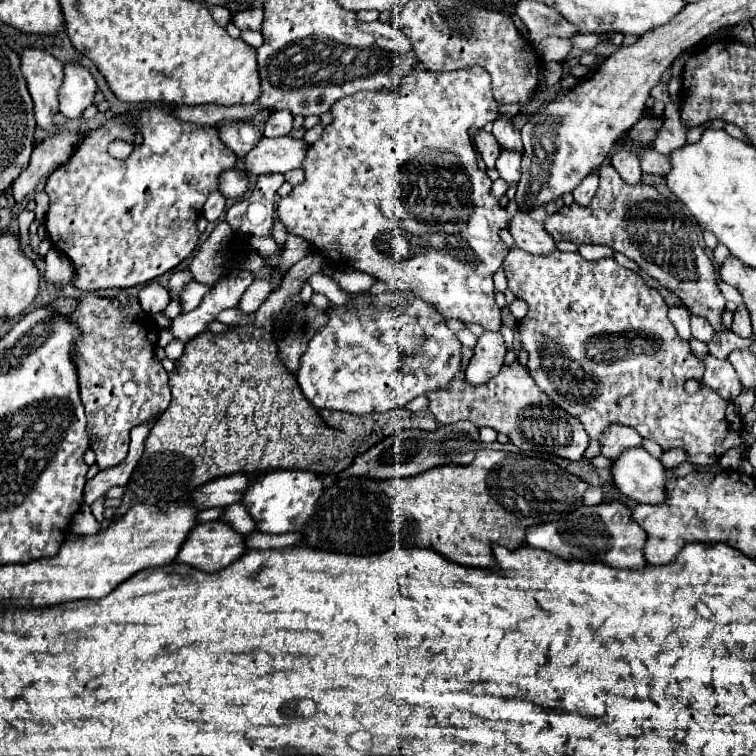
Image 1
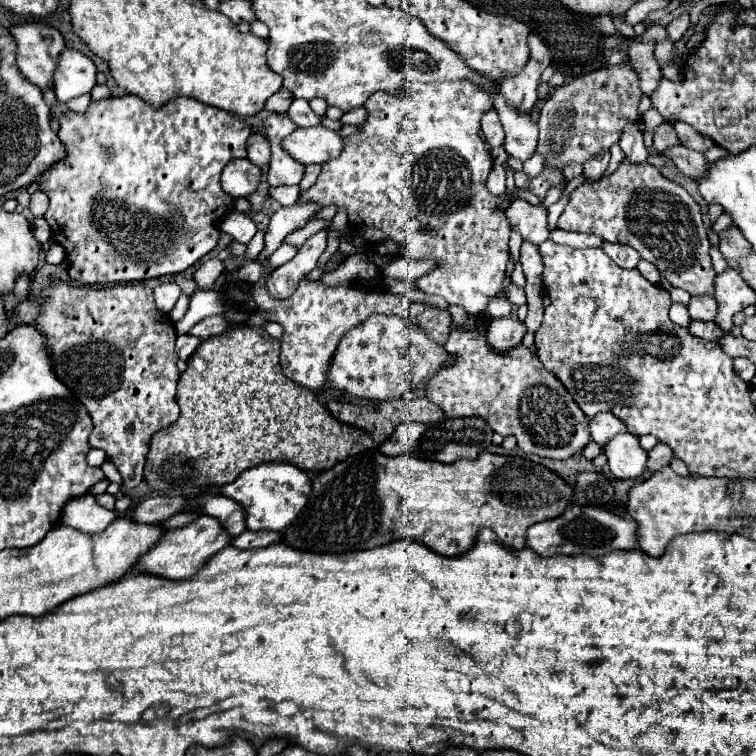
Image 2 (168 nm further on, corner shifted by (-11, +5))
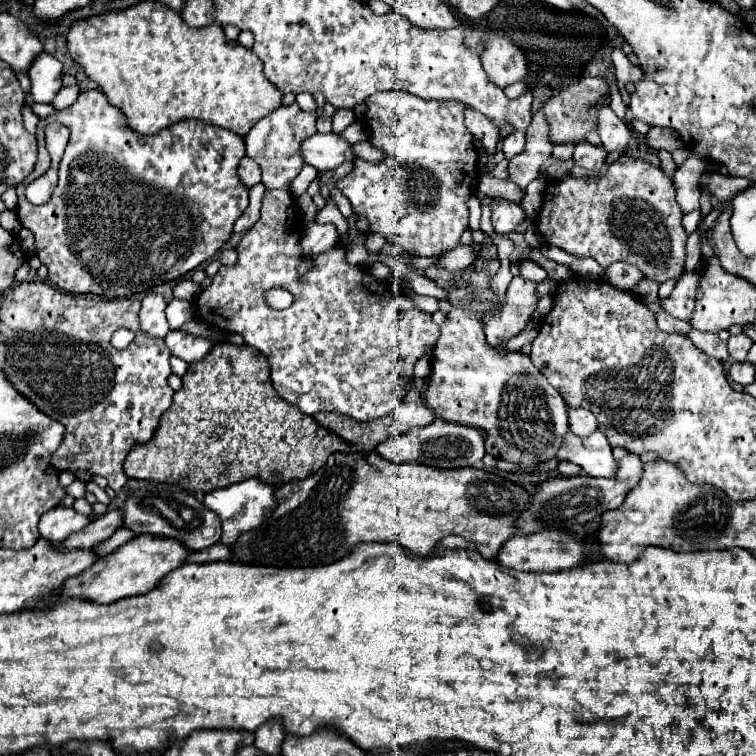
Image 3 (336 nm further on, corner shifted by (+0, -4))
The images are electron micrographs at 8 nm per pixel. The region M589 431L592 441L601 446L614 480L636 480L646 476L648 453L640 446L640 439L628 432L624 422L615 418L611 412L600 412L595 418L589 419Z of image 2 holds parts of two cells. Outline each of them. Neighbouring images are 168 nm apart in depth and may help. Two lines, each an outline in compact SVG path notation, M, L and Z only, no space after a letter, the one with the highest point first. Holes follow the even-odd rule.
M600 412L595 418L589 419L589 431L592 441L601 447L608 444L616 434L628 431L628 427L611 412Z
M628 431L616 434L607 445L601 447L601 451L607 458L607 467L614 480L636 480L646 476L648 453L640 446L640 439Z

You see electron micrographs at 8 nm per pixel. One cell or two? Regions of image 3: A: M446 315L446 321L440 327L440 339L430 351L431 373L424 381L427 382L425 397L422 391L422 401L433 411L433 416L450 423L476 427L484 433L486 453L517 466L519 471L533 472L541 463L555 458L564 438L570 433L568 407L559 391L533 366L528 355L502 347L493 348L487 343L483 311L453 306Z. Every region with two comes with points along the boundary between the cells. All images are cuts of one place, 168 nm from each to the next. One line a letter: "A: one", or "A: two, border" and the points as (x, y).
A: one

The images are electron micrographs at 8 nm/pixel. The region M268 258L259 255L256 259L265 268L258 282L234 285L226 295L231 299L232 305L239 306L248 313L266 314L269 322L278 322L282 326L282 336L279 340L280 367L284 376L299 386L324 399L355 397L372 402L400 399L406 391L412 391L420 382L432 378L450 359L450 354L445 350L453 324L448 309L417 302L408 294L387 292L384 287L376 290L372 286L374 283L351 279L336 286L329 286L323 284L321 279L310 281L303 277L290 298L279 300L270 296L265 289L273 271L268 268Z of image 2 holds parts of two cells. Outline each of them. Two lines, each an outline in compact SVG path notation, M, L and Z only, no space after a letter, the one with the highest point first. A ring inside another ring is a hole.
M259 255L256 259L265 268L258 282L234 285L226 295L231 299L232 305L239 306L248 313L266 314L269 322L278 322L282 326L279 362L284 376L320 397L329 389L329 370L341 338L373 314L404 318L406 322L421 328L433 342L441 346L446 345L453 324L448 309L438 308L426 302L417 302L408 294L387 292L384 287L376 290L372 286L374 283L349 279L339 285L329 286L323 284L321 279L310 281L303 277L290 298L284 300L273 298L265 289L269 275L273 271L268 268L268 258Z
M373 314L341 338L329 370L329 389L322 398L355 397L372 402L400 399L406 391L432 378L448 359L445 346L433 342L415 324L395 315Z

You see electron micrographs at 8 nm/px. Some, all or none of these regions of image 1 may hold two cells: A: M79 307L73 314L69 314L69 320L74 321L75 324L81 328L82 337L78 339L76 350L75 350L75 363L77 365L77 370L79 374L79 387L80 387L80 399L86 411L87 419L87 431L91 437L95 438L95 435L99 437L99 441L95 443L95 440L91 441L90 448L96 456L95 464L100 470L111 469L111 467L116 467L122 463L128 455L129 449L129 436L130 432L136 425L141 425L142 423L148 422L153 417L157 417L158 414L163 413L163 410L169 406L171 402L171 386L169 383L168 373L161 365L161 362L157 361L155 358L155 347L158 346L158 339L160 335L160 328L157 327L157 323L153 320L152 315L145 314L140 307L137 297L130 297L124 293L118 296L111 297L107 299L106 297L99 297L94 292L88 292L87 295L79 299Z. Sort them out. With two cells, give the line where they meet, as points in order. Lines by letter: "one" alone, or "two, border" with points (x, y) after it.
A: one

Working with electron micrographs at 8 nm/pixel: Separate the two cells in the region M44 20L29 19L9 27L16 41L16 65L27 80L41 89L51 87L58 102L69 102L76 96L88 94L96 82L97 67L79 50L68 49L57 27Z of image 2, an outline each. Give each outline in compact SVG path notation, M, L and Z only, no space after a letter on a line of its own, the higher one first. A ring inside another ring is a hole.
M29 19L24 23L17 23L9 27L9 32L16 41L16 65L27 80L41 89L52 87L53 75L62 51L65 50L64 37L57 27L44 20Z
M66 47L61 52L51 87L58 102L69 102L92 90L97 83L97 67L92 61L79 50Z

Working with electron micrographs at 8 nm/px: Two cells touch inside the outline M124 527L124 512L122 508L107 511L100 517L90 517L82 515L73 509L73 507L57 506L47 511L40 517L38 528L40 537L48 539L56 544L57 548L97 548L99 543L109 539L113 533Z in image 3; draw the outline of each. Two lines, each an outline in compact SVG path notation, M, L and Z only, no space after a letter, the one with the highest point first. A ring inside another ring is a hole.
M57 506L40 517L40 537L53 544L64 542L67 537L87 527L93 517L82 515L73 507Z
M122 508L107 511L100 517L93 517L80 532L74 533L64 542L56 544L57 548L97 548L99 543L109 539L113 533L124 527L124 512Z

